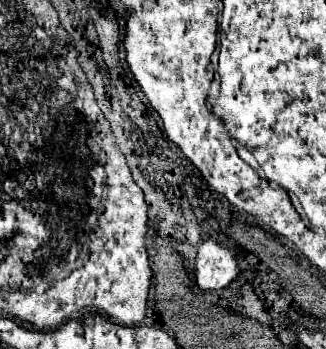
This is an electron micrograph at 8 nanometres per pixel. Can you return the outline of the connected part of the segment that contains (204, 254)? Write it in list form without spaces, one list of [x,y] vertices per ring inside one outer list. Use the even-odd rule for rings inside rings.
[[[206,239],[198,245],[196,257],[196,281],[200,289],[224,289],[240,273],[236,253],[222,247],[214,239]]]

